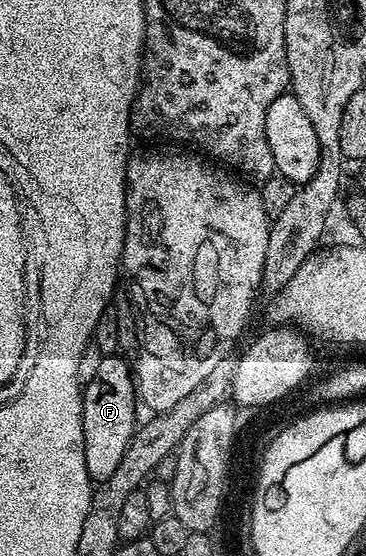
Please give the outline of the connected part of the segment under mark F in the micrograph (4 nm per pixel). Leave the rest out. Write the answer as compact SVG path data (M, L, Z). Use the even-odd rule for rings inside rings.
M104 355L101 359L100 371L96 380L83 389L83 430L85 431L85 463L92 482L102 483L117 471L117 463L123 461L125 451L137 428L135 421L135 405L137 406L137 386L133 376L132 366L126 365L124 358L119 355Z

